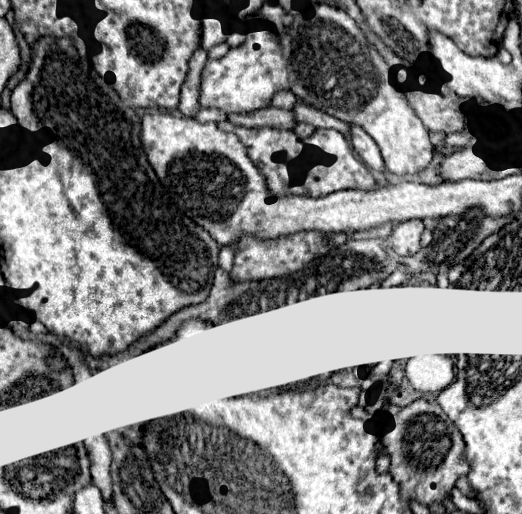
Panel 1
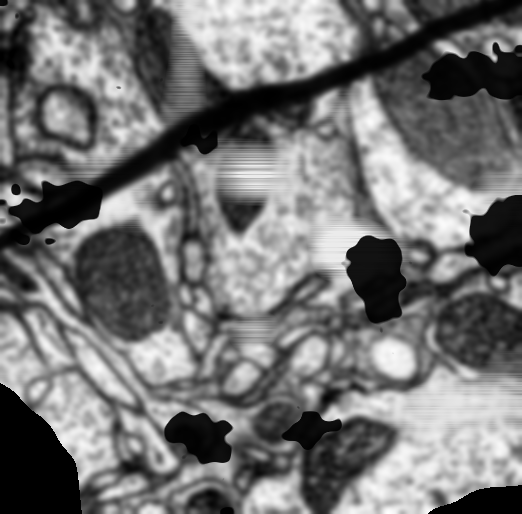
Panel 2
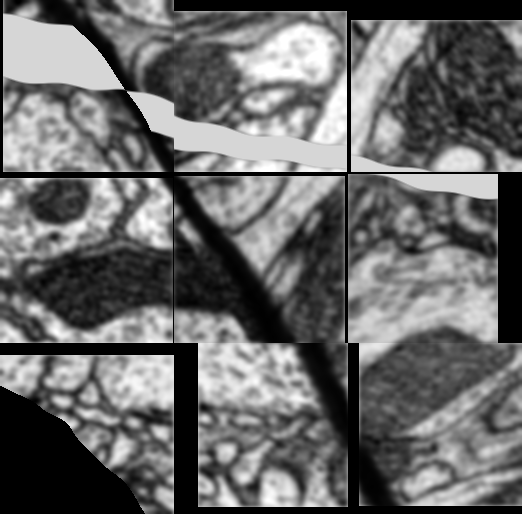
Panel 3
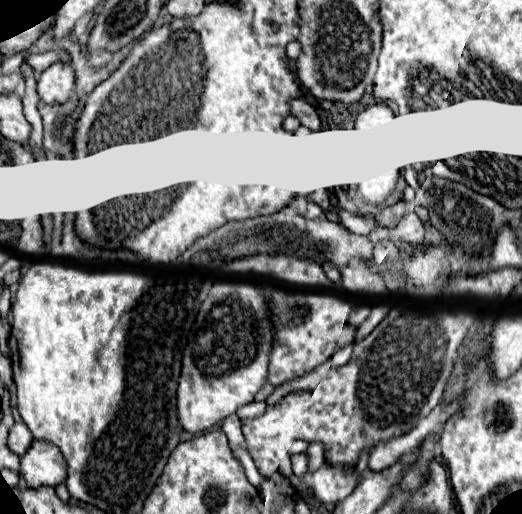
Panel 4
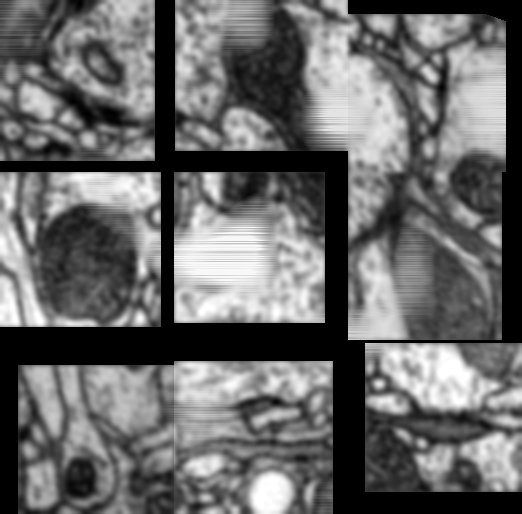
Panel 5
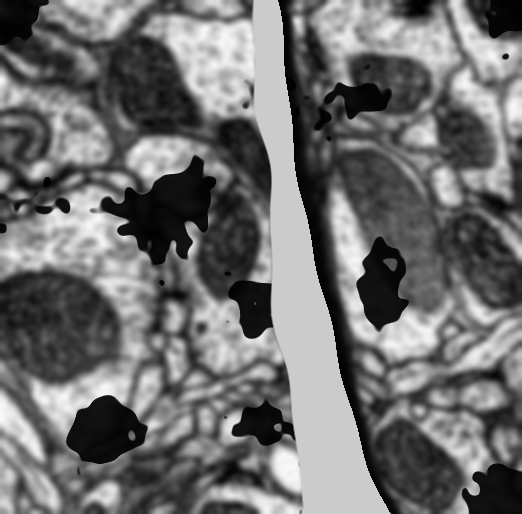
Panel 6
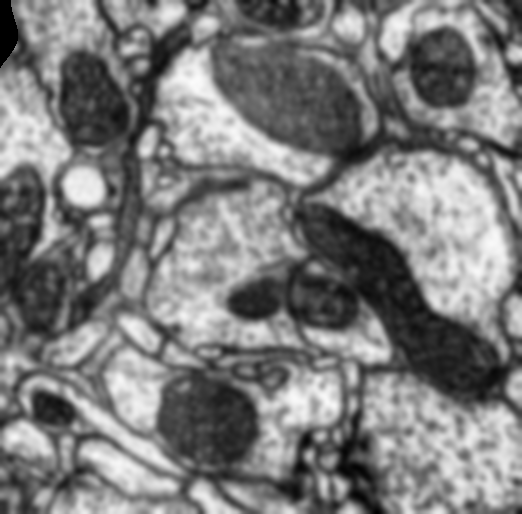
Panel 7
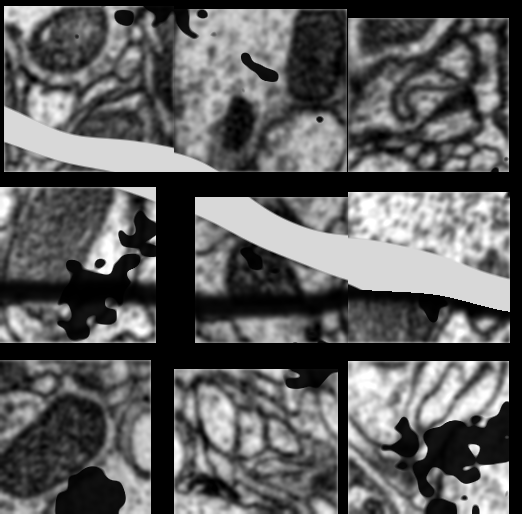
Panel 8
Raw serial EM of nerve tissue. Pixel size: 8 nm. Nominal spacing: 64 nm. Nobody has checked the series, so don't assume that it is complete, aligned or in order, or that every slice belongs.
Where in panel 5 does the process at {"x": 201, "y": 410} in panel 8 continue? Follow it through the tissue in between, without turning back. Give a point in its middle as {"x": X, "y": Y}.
{"x": 202, "y": 467}

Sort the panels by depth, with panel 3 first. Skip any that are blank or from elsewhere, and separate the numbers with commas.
3, 1, 4, 7, 5, 2, 6, 8

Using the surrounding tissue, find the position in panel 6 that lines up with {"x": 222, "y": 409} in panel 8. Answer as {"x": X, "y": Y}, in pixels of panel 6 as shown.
{"x": 236, "y": 415}

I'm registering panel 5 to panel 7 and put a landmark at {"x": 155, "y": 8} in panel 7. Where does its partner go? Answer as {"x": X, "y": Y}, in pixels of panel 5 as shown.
{"x": 501, "y": 462}

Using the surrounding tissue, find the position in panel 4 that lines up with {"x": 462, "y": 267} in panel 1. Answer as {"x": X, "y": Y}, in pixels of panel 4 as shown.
{"x": 448, "y": 167}

